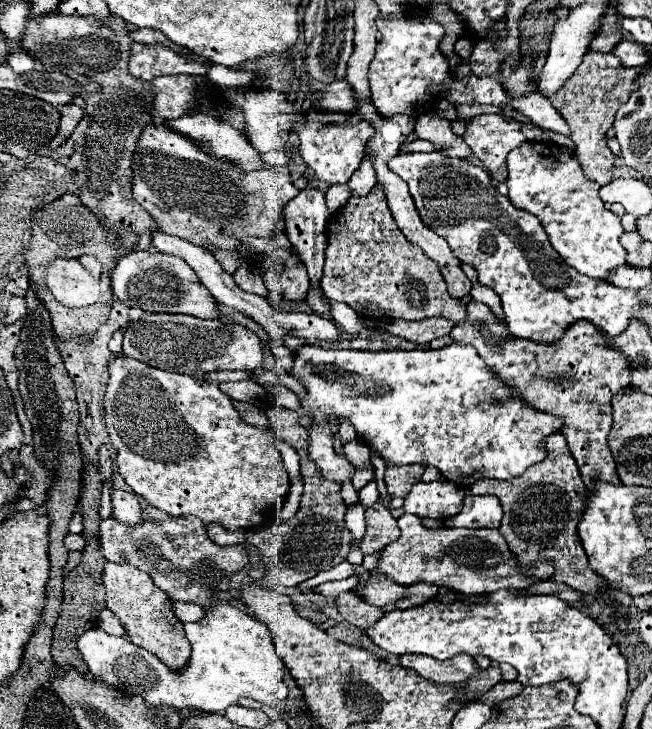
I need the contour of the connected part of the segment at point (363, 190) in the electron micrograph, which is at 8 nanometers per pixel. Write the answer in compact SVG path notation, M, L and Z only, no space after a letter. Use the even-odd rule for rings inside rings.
M364 156L362 166L348 180L348 188L350 188L352 196L366 196L374 184L376 184L376 172L374 172L368 156Z

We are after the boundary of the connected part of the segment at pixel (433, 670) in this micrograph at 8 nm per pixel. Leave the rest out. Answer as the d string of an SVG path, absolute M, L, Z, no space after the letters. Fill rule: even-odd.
M404 654L400 656L400 664L404 668L418 672L432 684L462 684L476 676L478 672L482 672L476 660L468 654L460 654L448 660L436 660L420 654Z

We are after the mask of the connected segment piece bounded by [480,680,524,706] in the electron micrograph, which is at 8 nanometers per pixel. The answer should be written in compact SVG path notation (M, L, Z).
M498 682L494 688L490 688L488 692L484 692L482 696L480 696L480 702L484 702L484 704L488 704L488 706L496 706L498 702L502 702L502 700L506 700L506 698L510 698L510 696L516 696L516 694L520 694L522 692L522 684L520 682Z

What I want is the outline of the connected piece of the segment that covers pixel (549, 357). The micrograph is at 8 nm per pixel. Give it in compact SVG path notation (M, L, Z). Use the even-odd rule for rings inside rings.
M468 302L466 312L468 316L448 334L452 342L474 346L512 396L518 396L538 412L546 412L562 420L560 434L566 436L568 448L590 492L594 492L596 482L620 484L616 464L608 448L608 434L612 428L610 400L616 392L630 384L628 360L618 350L608 348L598 336L596 328L584 320L570 324L560 340L540 344L510 336L506 326L482 302ZM482 328L486 328L492 338L498 340L498 348L490 344L490 340L482 334Z

